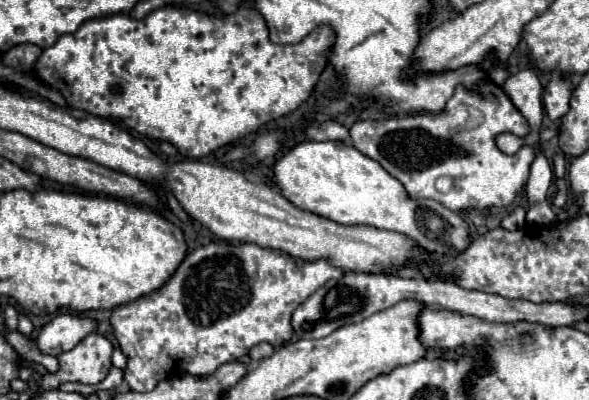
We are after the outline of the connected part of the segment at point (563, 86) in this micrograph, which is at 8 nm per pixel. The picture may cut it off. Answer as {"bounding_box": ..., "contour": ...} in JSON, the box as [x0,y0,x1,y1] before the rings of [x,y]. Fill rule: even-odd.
{"bounding_box":[543,76,571,122],"contour":[[[553,76],[551,82],[549,82],[549,86],[543,92],[545,114],[553,122],[557,122],[569,110],[569,98],[571,98],[569,80],[567,78],[561,78],[561,76]]]}

